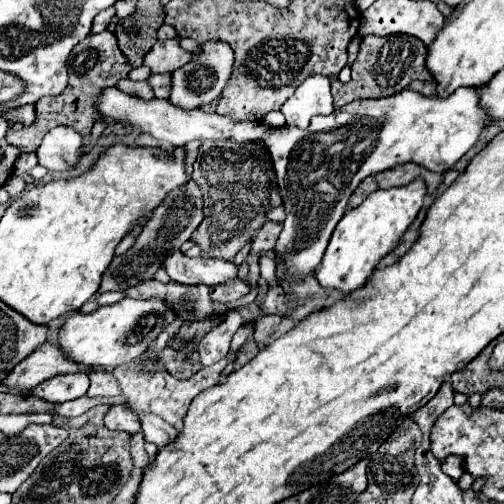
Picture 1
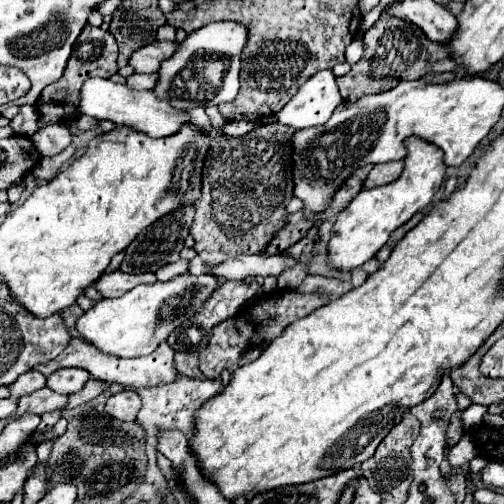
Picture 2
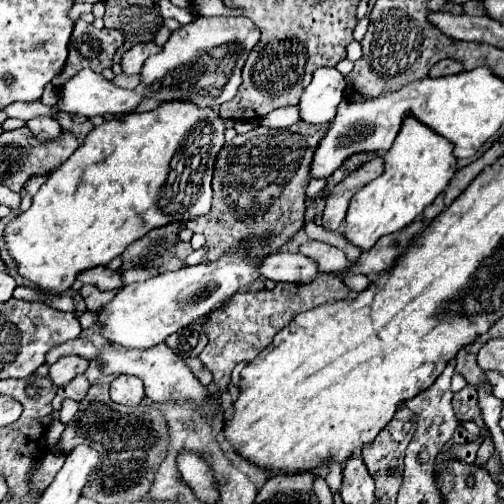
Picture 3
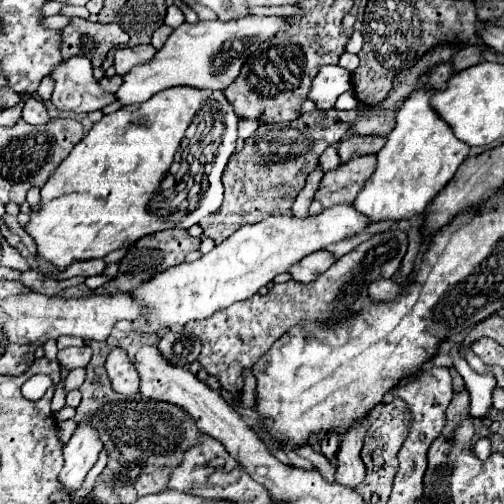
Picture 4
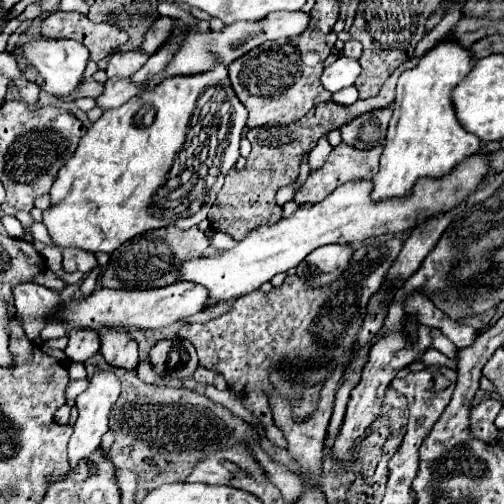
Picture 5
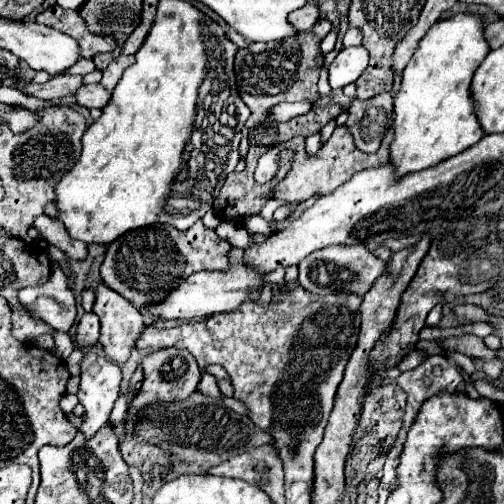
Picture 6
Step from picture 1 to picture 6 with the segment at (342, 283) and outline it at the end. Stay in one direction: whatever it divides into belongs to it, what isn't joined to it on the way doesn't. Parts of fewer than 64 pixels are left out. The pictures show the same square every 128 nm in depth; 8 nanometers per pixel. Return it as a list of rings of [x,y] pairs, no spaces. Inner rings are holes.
[[[464,12],[438,20],[420,40],[418,50],[402,72],[402,88],[394,96],[396,138],[390,148],[390,162],[396,164],[396,176],[436,166],[474,146],[484,136],[470,90],[476,68],[490,52],[484,28],[482,16]]]

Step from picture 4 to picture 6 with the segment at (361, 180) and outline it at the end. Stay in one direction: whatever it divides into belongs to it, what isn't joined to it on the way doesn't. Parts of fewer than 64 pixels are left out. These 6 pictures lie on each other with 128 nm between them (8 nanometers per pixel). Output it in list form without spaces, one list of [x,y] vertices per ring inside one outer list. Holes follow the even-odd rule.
[[[338,126],[338,128],[334,130],[334,134],[328,138],[328,142],[326,142],[316,154],[308,156],[308,154],[306,154],[306,148],[304,148],[306,138],[294,136],[294,138],[288,140],[288,142],[270,146],[268,152],[260,156],[258,166],[270,166],[270,162],[278,162],[278,152],[280,152],[282,148],[292,148],[292,150],[296,152],[294,162],[292,162],[292,168],[290,168],[290,172],[284,176],[284,180],[280,180],[280,182],[272,188],[272,198],[276,198],[276,200],[280,200],[280,202],[302,202],[302,200],[308,200],[308,198],[314,196],[314,194],[332,194],[340,184],[348,182],[356,172],[360,172],[360,170],[364,170],[364,168],[370,168],[370,166],[378,166],[378,164],[388,162],[388,160],[390,160],[390,144],[392,144],[392,140],[394,140],[394,132],[392,132],[392,128],[390,128],[390,130],[386,132],[386,136],[384,136],[384,140],[382,140],[382,144],[380,144],[380,148],[378,148],[378,152],[376,152],[376,154],[364,154],[364,152],[360,152],[360,150],[356,148],[356,144],[354,144],[350,132],[346,130],[346,126]]]

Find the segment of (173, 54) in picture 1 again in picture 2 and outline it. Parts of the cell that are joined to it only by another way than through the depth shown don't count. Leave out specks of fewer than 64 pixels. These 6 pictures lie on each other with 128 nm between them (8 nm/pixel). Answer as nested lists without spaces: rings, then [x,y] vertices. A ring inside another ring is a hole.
[[[152,42],[144,48],[138,48],[128,64],[134,68],[134,72],[156,72],[160,62],[170,58],[176,50],[176,42]]]

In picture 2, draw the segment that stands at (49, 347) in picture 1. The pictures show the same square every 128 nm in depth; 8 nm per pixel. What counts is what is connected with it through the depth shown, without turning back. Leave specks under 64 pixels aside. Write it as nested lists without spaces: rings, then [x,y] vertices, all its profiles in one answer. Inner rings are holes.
[[[74,338],[58,358],[46,362],[46,364],[40,364],[36,370],[40,370],[44,376],[52,374],[54,370],[58,368],[66,368],[66,366],[76,366],[76,368],[84,368],[90,372],[92,378],[96,380],[104,380],[104,382],[118,382],[122,386],[130,386],[130,388],[154,388],[158,384],[168,384],[172,380],[176,380],[178,370],[174,366],[174,350],[162,342],[152,354],[148,356],[142,356],[142,358],[120,358],[120,356],[108,356],[104,352],[100,352],[98,348],[92,348],[92,344],[88,344],[86,340],[82,338]]]

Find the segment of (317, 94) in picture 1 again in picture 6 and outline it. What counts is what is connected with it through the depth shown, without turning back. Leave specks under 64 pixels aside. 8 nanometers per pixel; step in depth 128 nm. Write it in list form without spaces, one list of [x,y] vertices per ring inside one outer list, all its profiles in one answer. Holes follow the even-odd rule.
[[[352,46],[352,48],[342,48],[334,62],[330,64],[330,86],[344,88],[346,84],[358,80],[358,76],[366,70],[368,66],[368,50],[364,46]]]

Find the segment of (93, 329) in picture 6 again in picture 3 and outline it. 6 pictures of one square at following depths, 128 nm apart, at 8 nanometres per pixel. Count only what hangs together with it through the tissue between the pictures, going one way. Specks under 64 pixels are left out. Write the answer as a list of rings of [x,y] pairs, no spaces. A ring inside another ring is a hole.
[[[62,356],[60,360],[56,360],[50,366],[50,378],[56,386],[64,386],[68,384],[74,376],[84,374],[84,370],[88,368],[88,362],[82,360],[80,356]]]

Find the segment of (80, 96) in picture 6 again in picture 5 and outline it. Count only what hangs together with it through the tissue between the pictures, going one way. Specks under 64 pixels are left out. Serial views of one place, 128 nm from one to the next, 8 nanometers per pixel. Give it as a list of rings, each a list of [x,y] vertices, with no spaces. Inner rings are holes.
[[[110,78],[104,84],[104,92],[96,98],[96,106],[102,110],[110,110],[110,108],[118,108],[124,102],[128,102],[134,94],[138,92],[136,86],[132,86],[130,78]]]

